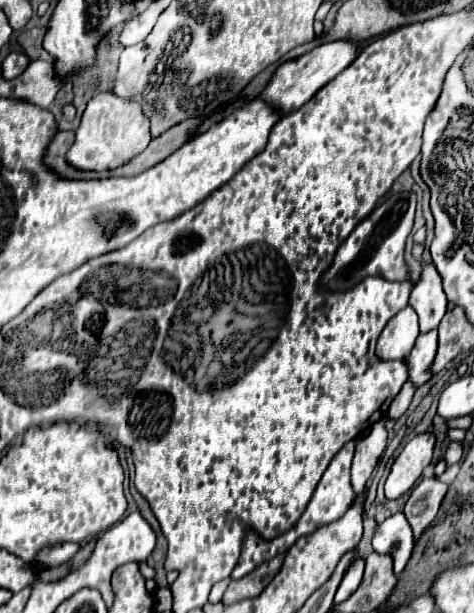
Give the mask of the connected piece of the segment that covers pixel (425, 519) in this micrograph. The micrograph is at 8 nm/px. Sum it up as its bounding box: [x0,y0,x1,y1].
[405,477,447,543]

